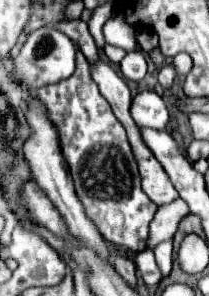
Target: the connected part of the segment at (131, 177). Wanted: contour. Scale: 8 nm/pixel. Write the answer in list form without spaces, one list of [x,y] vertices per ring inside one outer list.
[[[79,48],[75,60],[77,68],[73,76],[57,84],[43,86],[41,90],[31,92],[31,96],[45,106],[49,122],[59,132],[61,154],[69,166],[69,174],[85,214],[93,220],[107,242],[123,246],[125,250],[141,252],[145,250],[149,222],[157,212],[157,204],[141,190],[137,162],[127,142],[125,128],[117,122],[117,118],[113,118],[109,102],[101,98],[101,92],[91,78],[89,64]]]

